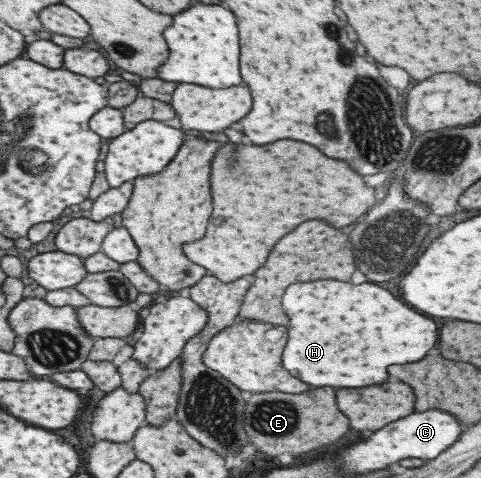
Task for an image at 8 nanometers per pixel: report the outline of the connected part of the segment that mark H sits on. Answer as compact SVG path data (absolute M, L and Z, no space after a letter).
M337 280L295 282L287 286L281 298L287 314L287 344L281 356L283 368L311 386L337 386L337 388L361 388L369 384L381 384L387 380L389 364L417 362L427 354L437 340L437 328L433 320L423 318L403 306L387 290L375 284L349 284Z

